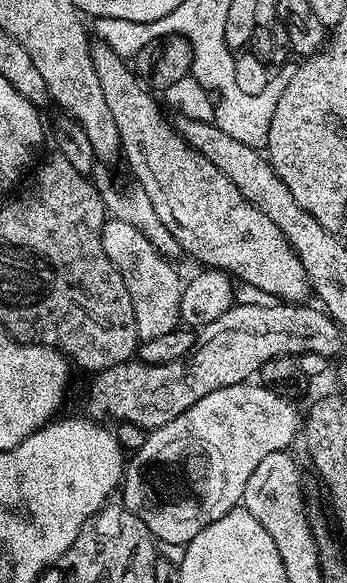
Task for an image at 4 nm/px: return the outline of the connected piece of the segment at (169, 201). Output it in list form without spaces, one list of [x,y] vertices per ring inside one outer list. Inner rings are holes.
[[[101,42],[91,43],[90,57],[92,58],[92,66],[96,66],[96,78],[100,78],[100,87],[104,90],[104,102],[108,102],[108,114],[112,114],[112,122],[116,122],[116,130],[120,134],[120,142],[122,143],[121,155],[123,157],[126,156],[126,164],[128,167],[130,167],[131,174],[134,175],[133,183],[137,185],[137,187],[141,188],[144,194],[148,194],[148,202],[152,202],[152,210],[156,210],[156,214],[160,218],[160,222],[164,222],[164,226],[168,226],[168,231],[171,232],[172,238],[176,238],[176,242],[179,244],[179,246],[181,246],[183,253],[185,253],[187,257],[190,255],[192,259],[199,260],[199,262],[202,263],[199,265],[205,266],[206,268],[217,268],[218,271],[227,273],[231,277],[237,278],[239,281],[241,281],[240,279],[242,279],[244,283],[251,284],[251,286],[254,287],[256,291],[263,292],[263,294],[266,295],[263,297],[273,298],[275,301],[278,302],[305,301],[307,299],[306,295],[309,297],[311,295],[312,289],[310,287],[310,283],[308,282],[308,278],[304,274],[304,266],[300,266],[300,258],[295,254],[294,251],[292,251],[292,249],[290,248],[290,243],[284,238],[284,234],[280,234],[280,230],[276,228],[276,222],[272,222],[272,218],[264,218],[264,214],[260,214],[260,210],[256,210],[256,206],[252,206],[249,202],[246,201],[246,199],[244,198],[244,194],[240,194],[240,190],[238,189],[238,187],[235,186],[234,183],[229,180],[227,176],[225,176],[224,174],[220,174],[220,170],[216,170],[216,166],[212,166],[212,162],[208,162],[208,158],[204,158],[204,154],[200,154],[198,151],[196,151],[195,148],[193,148],[193,146],[191,146],[191,144],[189,144],[189,142],[187,142],[185,138],[180,135],[177,130],[177,127],[175,127],[175,125],[171,123],[171,121],[170,124],[168,121],[166,121],[166,116],[164,113],[162,113],[163,105],[160,103],[160,100],[160,105],[158,105],[158,100],[156,97],[154,97],[157,95],[155,95],[155,93],[151,91],[149,87],[147,87],[147,85],[143,84],[142,81],[138,79],[133,67],[131,67],[131,65],[127,63],[123,56],[121,56],[120,54],[116,54],[116,50],[112,50],[112,46],[108,46],[107,44]]]

